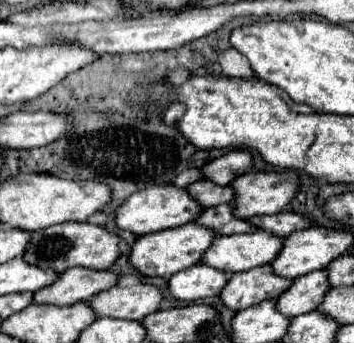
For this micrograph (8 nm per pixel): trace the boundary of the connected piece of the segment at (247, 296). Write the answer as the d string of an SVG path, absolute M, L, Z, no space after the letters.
M270 264L252 268L248 272L232 274L222 290L224 306L240 312L252 304L260 304L268 298L278 298L292 286L292 280L274 274Z

